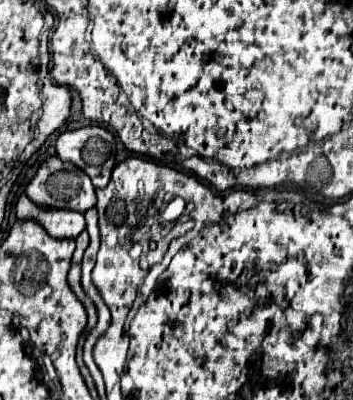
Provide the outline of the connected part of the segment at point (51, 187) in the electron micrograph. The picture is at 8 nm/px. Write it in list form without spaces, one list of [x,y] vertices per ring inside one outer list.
[[[51,157],[47,163],[43,163],[37,171],[37,175],[33,177],[33,181],[27,185],[25,193],[27,197],[39,205],[39,207],[49,207],[49,209],[71,209],[71,211],[79,211],[85,213],[87,209],[91,209],[95,205],[95,189],[91,185],[91,179],[79,171],[79,167],[75,167],[71,163],[71,171],[67,171],[65,167],[69,167],[67,163],[63,163],[59,157]]]

